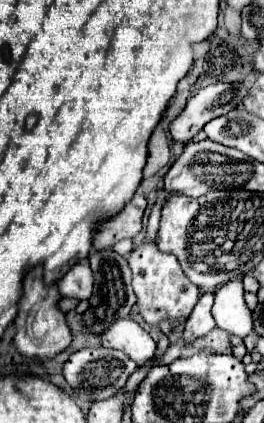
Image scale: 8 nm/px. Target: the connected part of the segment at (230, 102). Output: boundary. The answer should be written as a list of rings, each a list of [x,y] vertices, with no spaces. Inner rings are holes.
[[[218,82],[214,86],[202,88],[194,98],[188,100],[182,114],[170,124],[170,134],[174,142],[190,142],[204,128],[206,122],[238,108],[246,94],[248,86],[242,82]]]

